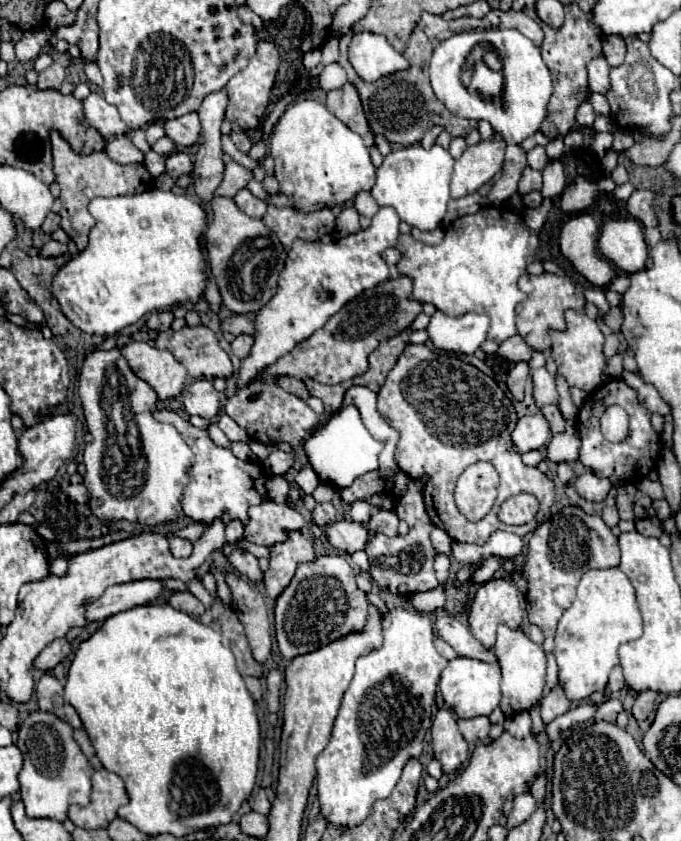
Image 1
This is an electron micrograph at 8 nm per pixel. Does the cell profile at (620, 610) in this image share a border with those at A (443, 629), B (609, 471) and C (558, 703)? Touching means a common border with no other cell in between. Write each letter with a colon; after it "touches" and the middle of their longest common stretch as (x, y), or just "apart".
A: apart
B: apart
C: touches (565, 694)

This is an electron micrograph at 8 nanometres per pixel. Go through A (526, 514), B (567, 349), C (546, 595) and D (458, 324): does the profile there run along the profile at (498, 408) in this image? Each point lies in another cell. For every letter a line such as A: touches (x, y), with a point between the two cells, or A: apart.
A: touches (512, 495)
B: apart
C: touches (542, 523)
D: touches (445, 351)

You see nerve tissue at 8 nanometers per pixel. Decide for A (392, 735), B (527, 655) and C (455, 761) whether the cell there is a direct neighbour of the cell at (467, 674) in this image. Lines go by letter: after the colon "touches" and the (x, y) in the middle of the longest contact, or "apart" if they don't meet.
A: touches (439, 679)
B: touches (500, 686)
C: touches (451, 709)

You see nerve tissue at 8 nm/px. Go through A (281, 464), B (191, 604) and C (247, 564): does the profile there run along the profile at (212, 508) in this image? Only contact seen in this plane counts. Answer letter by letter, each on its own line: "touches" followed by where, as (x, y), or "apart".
A: touches (263, 469)
B: apart
C: apart

